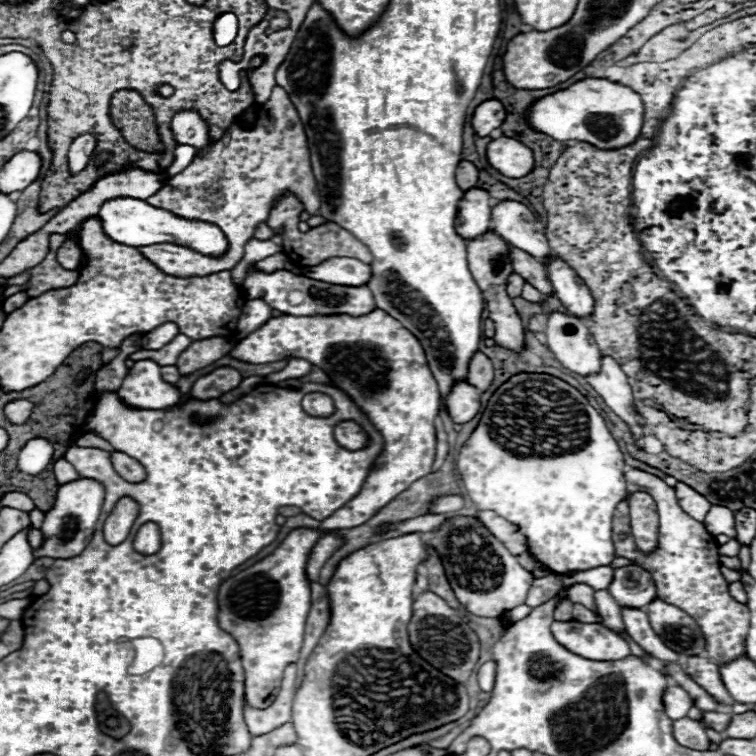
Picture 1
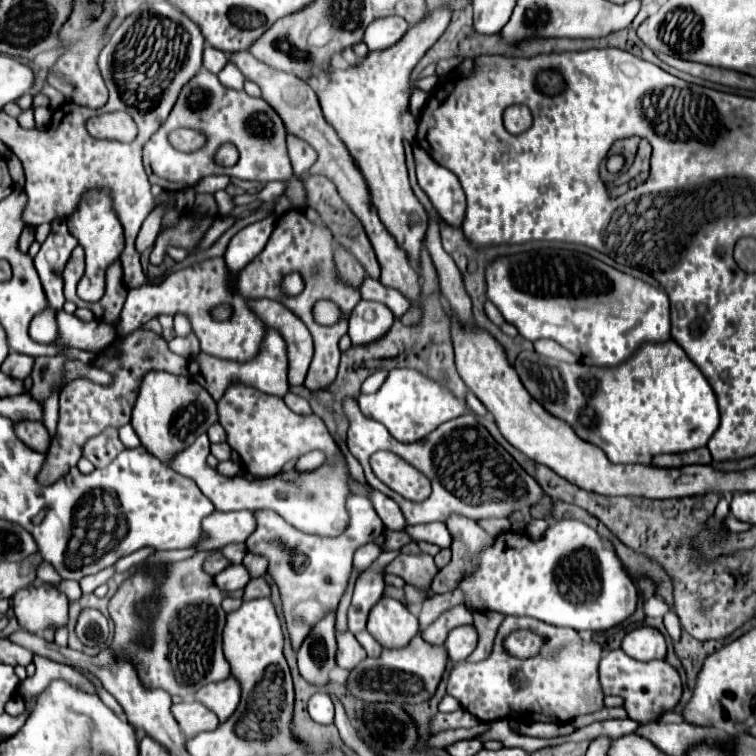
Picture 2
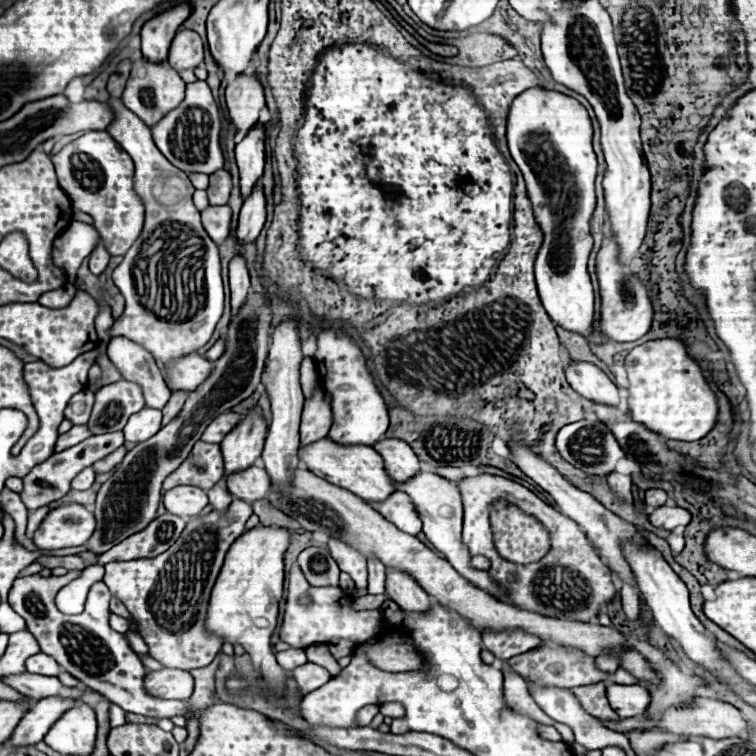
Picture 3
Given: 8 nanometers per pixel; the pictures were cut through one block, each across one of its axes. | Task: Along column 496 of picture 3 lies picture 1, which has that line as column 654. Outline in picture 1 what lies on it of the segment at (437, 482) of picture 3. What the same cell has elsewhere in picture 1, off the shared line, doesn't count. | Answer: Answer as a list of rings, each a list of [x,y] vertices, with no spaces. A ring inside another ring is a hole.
[[[638,566],[616,568],[608,592],[620,604],[620,608],[644,608],[652,602],[652,598],[656,598],[652,576]]]

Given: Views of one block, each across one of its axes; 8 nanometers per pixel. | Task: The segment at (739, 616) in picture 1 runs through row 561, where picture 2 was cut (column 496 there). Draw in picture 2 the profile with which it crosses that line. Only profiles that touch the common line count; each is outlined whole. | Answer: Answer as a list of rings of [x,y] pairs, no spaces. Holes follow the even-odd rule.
[[[506,616],[496,632],[492,652],[482,662],[458,662],[448,676],[448,694],[480,722],[506,718],[512,722],[570,722],[574,716],[596,712],[604,706],[604,694],[598,682],[598,662],[602,646],[584,642],[576,630],[558,628],[532,618]],[[532,628],[546,636],[544,650],[528,660],[516,660],[502,648],[504,636],[512,630]]]

